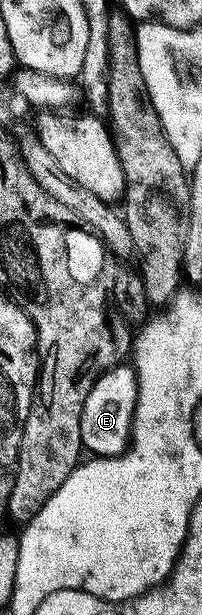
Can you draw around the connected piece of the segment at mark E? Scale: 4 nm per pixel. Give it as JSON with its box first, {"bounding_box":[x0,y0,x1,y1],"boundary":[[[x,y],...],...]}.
{"bounding_box":[81,364,136,458],"boundary":[[[117,364],[107,370],[90,388],[90,396],[86,396],[86,404],[82,408],[82,440],[81,447],[89,455],[101,458],[115,458],[123,454],[132,437],[132,417],[136,411],[136,371],[131,365]]]}

